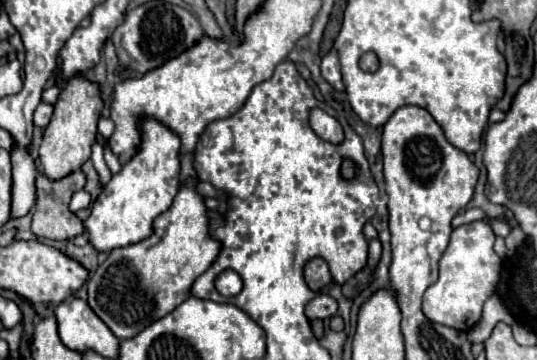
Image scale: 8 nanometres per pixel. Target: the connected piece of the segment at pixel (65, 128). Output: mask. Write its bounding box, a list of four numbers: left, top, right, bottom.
[40,75,102,181]

